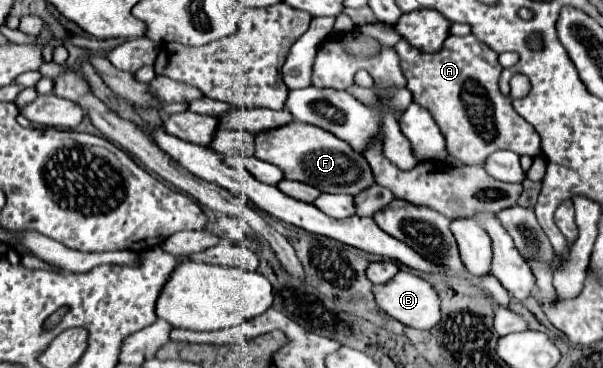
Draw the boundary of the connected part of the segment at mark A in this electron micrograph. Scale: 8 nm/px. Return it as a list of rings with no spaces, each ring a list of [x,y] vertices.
[[[449,35],[437,53],[417,51],[405,39],[401,39],[395,49],[401,57],[401,69],[407,77],[407,89],[413,93],[413,101],[429,109],[453,157],[467,165],[483,165],[485,157],[497,149],[509,149],[529,157],[541,153],[537,131],[515,113],[509,97],[501,95],[497,87],[497,79],[503,71],[497,53],[477,41],[475,35]]]

